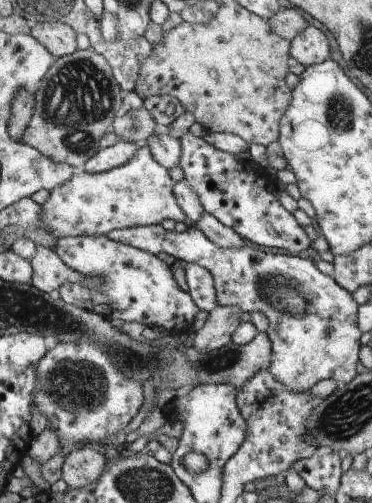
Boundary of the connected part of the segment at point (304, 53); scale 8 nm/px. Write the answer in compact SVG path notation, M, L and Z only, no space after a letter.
M306 25L291 41L290 54L292 61L311 66L330 58L329 40L327 36L314 25Z

